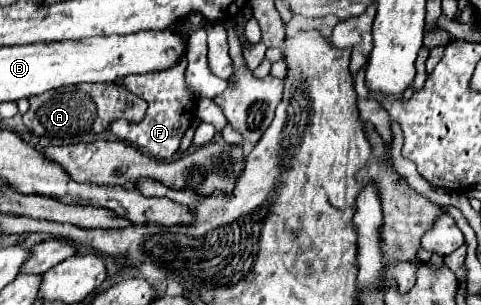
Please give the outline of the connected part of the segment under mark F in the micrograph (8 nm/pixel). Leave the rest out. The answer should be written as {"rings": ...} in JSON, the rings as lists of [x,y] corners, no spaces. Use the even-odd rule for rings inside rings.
{"rings":[[[186,58],[182,60],[182,64],[176,64],[176,68],[168,68],[168,72],[150,72],[148,76],[136,74],[120,80],[126,90],[148,102],[148,110],[138,124],[126,124],[126,120],[114,120],[108,130],[116,134],[120,140],[138,146],[144,154],[158,158],[172,158],[180,148],[184,132],[190,128],[192,120],[196,118],[196,98],[190,92],[184,76],[186,76]]]}

